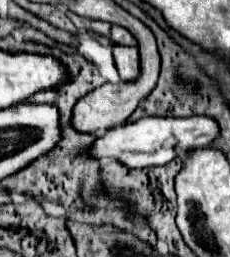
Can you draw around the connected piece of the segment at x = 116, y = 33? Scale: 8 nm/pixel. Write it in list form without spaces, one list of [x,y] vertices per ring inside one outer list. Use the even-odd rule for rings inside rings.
[[[113,27],[111,29],[111,41],[119,45],[135,45],[135,37],[125,27]]]

